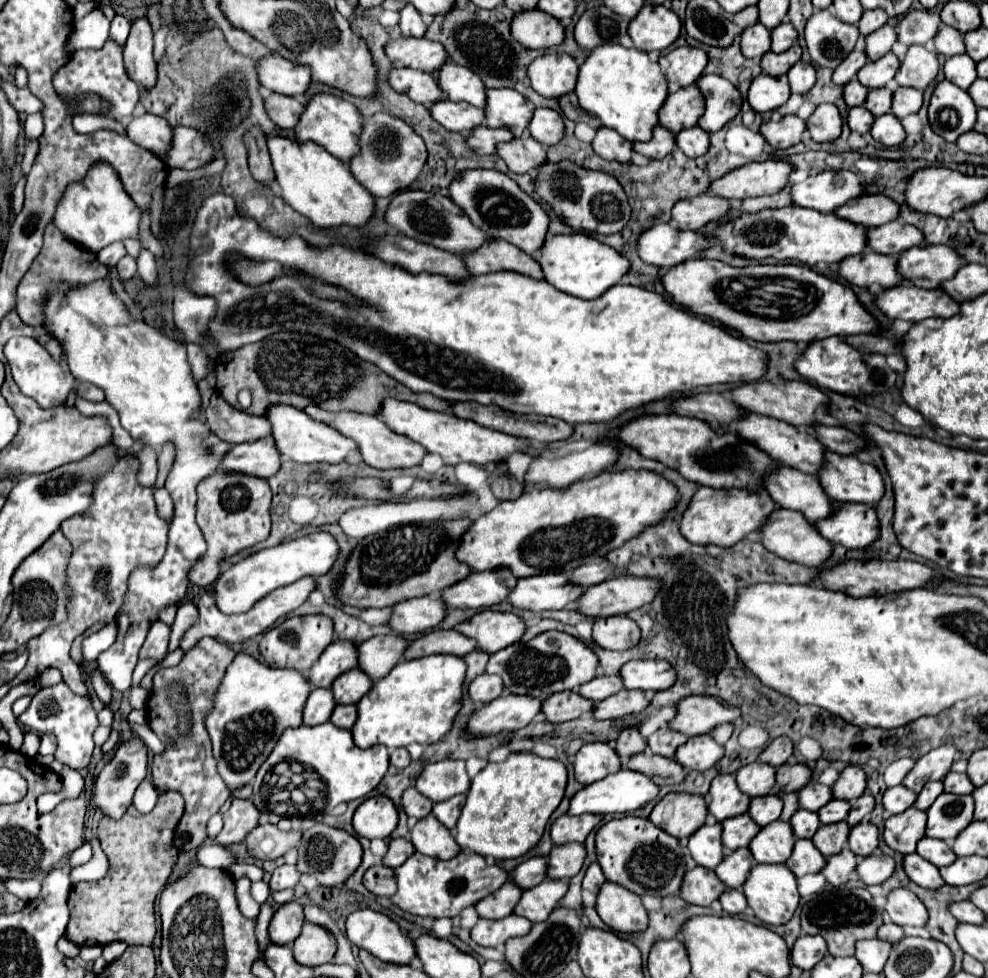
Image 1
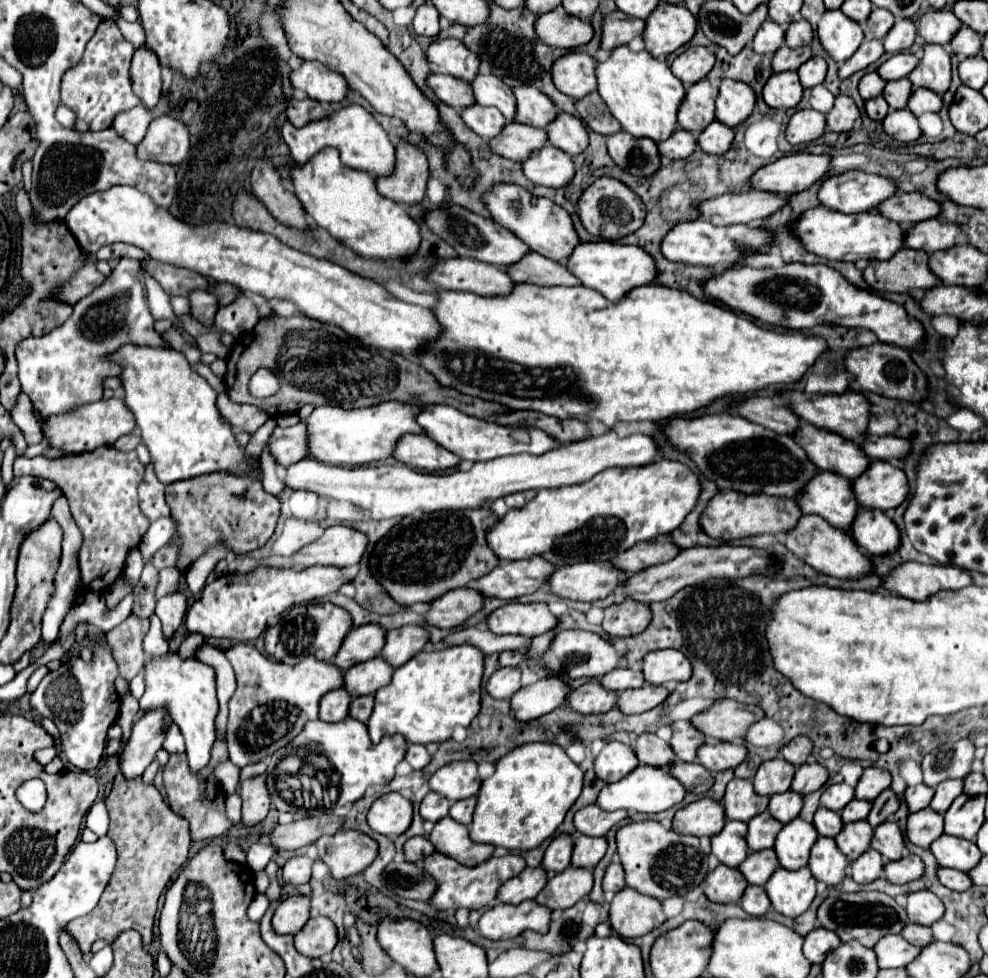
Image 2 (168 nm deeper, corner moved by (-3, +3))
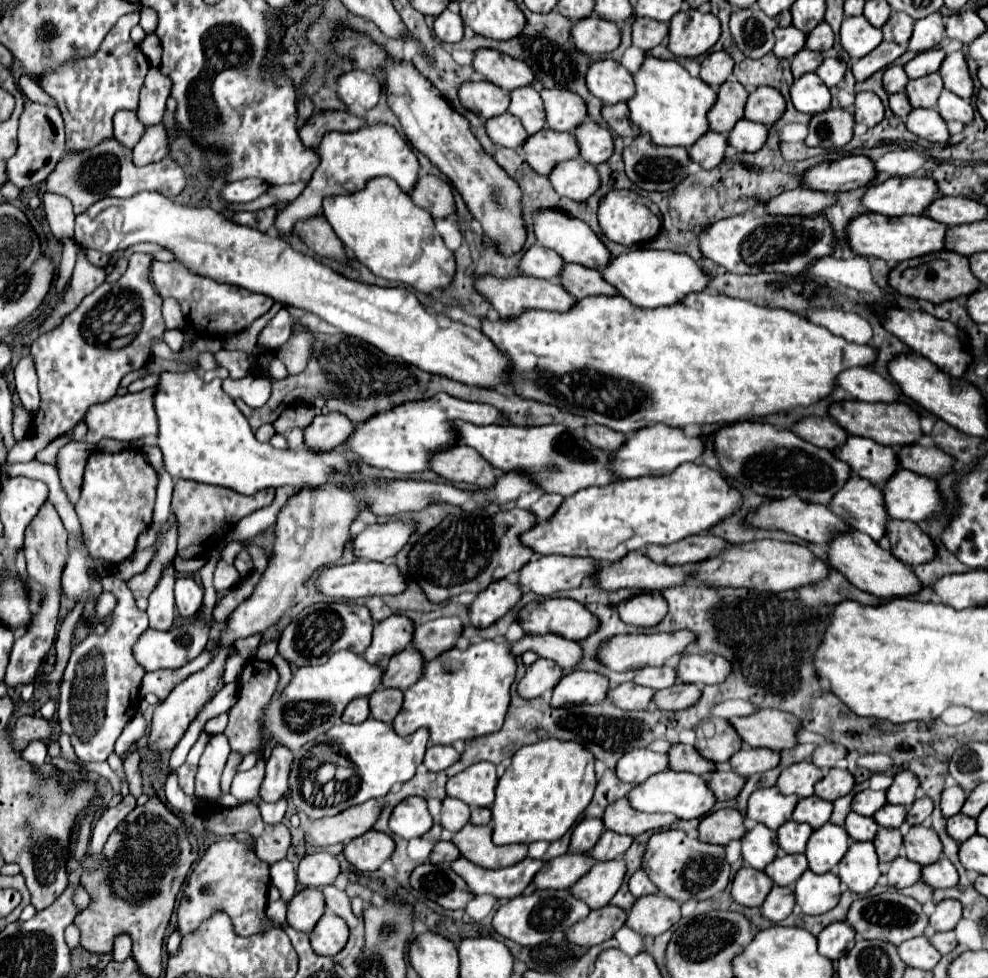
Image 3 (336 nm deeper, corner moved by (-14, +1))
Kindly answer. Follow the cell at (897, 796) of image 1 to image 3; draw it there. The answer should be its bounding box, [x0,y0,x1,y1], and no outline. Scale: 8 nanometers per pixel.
[941,786,965,818]

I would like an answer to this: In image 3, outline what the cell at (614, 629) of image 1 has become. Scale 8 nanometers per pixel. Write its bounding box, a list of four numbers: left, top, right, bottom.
[617,592,667,628]

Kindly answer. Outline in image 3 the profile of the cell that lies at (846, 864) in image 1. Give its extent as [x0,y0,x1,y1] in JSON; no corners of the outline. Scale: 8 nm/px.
[887,856,921,890]

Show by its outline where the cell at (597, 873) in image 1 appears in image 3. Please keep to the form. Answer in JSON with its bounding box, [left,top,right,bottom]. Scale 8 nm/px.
[629,870,659,898]

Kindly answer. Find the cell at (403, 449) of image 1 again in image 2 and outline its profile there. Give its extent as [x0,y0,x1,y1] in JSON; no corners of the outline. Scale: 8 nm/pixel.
[394,434,462,472]

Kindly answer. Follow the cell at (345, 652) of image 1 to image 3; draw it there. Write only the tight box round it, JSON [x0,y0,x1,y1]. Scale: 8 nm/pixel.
[363,614,413,664]

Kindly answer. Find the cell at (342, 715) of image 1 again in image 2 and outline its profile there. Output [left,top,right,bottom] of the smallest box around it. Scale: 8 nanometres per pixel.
[350,694,374,722]

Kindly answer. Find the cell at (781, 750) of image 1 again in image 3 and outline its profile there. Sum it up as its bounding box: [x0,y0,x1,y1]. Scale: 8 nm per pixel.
[811,744,847,772]

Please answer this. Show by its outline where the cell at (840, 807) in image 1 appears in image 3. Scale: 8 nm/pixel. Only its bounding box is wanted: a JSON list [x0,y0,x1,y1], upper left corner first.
[873,804,905,828]

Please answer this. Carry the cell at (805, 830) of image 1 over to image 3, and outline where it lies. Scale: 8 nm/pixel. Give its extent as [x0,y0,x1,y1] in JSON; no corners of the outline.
[845,812,879,840]

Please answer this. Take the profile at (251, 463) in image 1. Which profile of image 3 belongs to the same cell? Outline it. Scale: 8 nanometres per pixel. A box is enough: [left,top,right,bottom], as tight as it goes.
[303,412,353,452]

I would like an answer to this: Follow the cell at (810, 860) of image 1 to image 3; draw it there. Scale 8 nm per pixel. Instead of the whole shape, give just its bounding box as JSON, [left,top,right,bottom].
[837,842,881,894]

